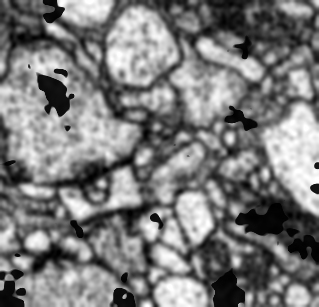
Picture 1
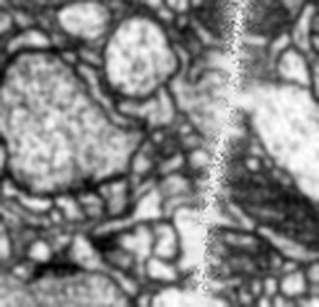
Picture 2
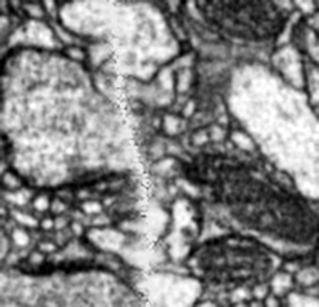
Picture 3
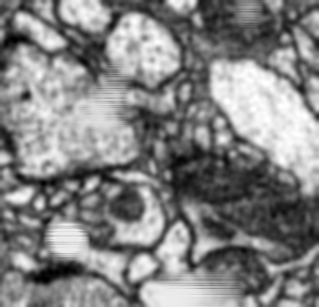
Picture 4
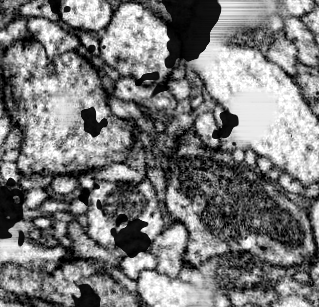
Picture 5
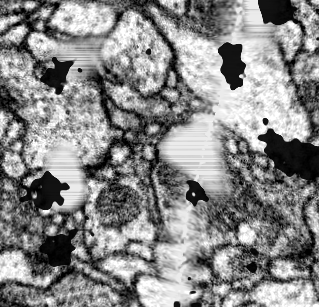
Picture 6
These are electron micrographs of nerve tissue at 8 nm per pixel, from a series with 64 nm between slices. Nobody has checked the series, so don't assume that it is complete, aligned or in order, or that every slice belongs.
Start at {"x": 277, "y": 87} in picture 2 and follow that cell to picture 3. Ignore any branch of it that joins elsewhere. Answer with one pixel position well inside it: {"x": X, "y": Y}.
{"x": 288, "y": 134}

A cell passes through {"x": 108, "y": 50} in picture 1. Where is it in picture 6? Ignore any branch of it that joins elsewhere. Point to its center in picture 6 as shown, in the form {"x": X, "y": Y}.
{"x": 138, "y": 51}

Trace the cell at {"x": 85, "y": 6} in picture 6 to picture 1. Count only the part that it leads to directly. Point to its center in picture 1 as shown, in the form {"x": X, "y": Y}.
{"x": 83, "y": 7}

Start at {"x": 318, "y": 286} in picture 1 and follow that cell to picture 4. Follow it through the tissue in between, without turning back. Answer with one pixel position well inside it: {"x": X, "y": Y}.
{"x": 297, "y": 289}

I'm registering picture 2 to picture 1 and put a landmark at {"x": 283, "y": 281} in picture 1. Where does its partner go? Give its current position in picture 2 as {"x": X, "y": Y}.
{"x": 284, "y": 271}

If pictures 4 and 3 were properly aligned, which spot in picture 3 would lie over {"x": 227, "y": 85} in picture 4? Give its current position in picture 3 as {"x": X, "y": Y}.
{"x": 224, "y": 77}

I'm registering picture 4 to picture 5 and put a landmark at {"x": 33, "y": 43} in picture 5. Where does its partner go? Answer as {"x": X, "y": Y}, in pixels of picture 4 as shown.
{"x": 24, "y": 41}

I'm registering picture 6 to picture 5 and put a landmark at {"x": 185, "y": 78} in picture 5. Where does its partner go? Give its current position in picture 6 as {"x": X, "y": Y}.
{"x": 178, "y": 85}

